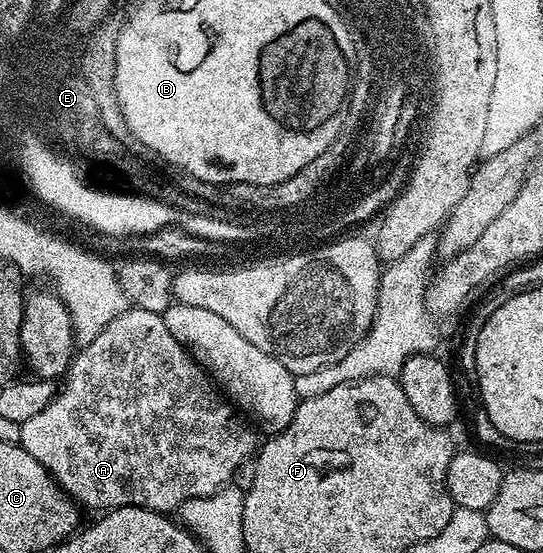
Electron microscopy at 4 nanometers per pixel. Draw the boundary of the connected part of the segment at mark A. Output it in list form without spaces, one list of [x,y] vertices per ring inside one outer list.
[[[131,306],[124,313],[116,316],[92,342],[85,344],[75,354],[70,361],[70,369],[64,376],[64,382],[57,388],[54,400],[44,405],[44,410],[36,413],[36,417],[28,417],[28,421],[21,423],[20,442],[32,457],[36,457],[36,461],[40,461],[40,465],[44,465],[44,469],[48,469],[48,473],[58,482],[59,487],[83,508],[91,507],[94,513],[105,513],[115,507],[143,507],[163,513],[174,513],[188,501],[208,497],[222,490],[233,480],[239,465],[255,454],[256,442],[254,443],[253,429],[255,430],[227,402],[206,368],[195,361],[186,347],[180,345],[176,337],[172,337],[172,333],[168,333],[168,325],[164,325],[161,315],[152,313],[148,309]]]

